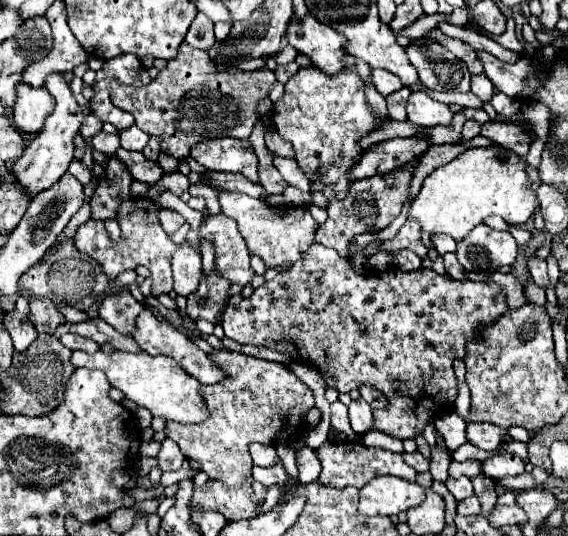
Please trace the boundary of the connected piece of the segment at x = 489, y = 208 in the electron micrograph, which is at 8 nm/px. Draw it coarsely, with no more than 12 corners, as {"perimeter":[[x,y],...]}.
{"perimeter":[[467,149],[411,205],[429,235],[461,241],[489,215],[537,207],[523,157]]}

